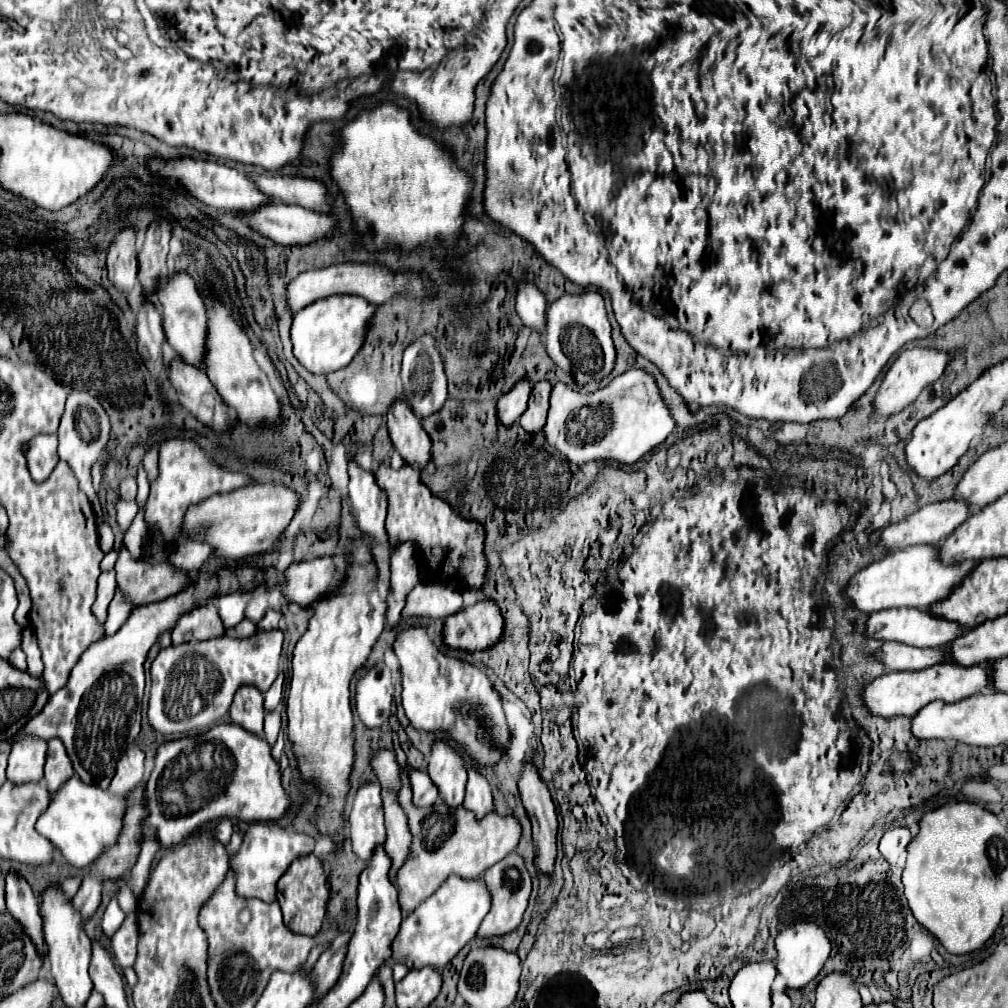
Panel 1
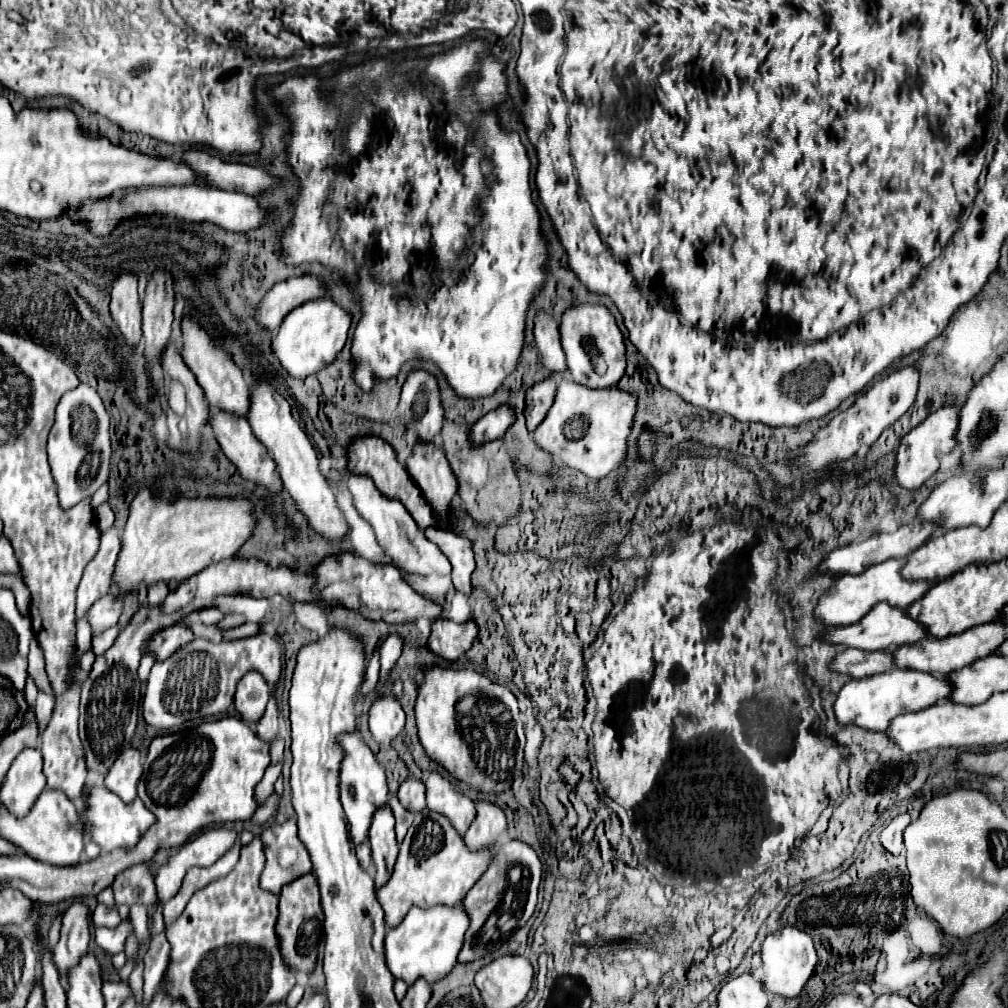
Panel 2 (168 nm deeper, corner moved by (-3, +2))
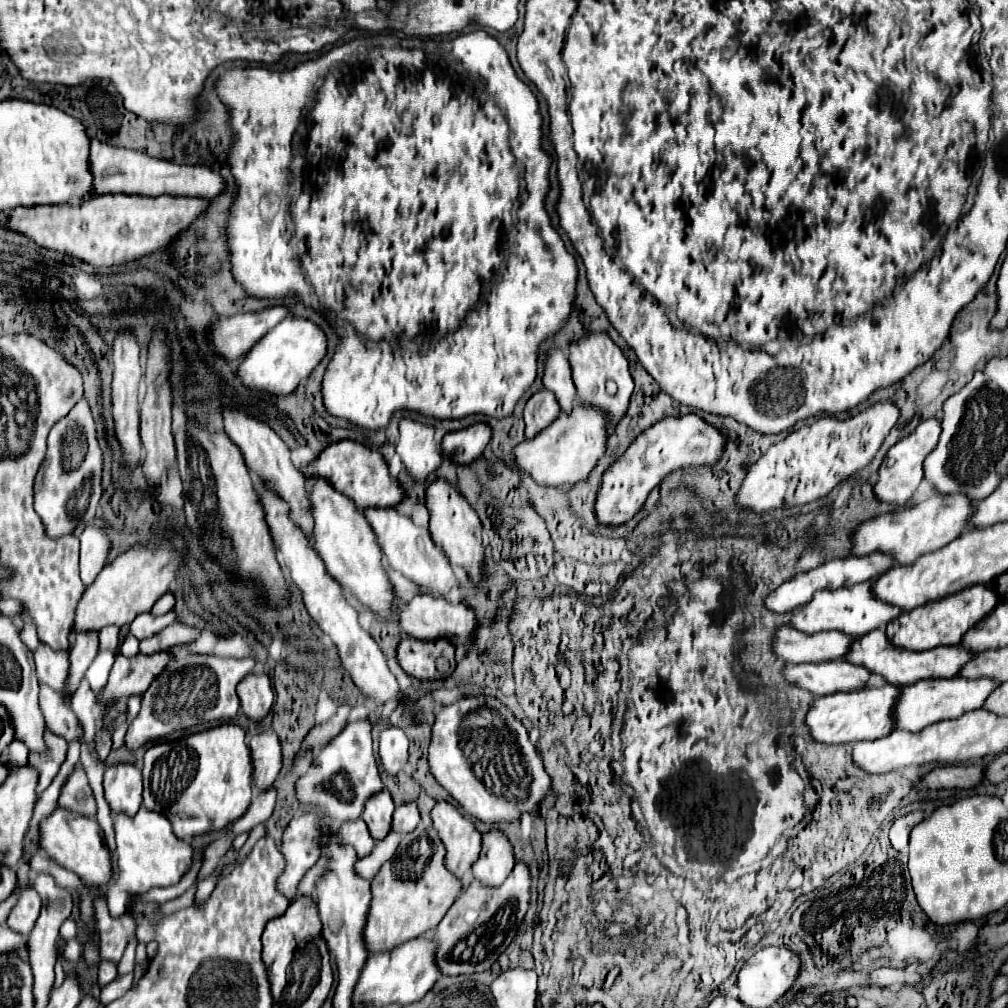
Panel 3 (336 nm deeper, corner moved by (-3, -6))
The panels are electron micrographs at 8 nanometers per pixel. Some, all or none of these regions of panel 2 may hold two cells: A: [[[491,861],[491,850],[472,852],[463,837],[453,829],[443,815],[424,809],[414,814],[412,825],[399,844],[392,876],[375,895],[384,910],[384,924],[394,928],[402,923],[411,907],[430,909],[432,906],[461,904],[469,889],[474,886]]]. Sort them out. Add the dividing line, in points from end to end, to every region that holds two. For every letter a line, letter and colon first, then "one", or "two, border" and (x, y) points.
A: one

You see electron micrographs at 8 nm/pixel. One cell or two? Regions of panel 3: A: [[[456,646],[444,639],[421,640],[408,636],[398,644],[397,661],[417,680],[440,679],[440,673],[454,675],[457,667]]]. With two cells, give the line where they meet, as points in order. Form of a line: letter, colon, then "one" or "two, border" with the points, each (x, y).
A: one

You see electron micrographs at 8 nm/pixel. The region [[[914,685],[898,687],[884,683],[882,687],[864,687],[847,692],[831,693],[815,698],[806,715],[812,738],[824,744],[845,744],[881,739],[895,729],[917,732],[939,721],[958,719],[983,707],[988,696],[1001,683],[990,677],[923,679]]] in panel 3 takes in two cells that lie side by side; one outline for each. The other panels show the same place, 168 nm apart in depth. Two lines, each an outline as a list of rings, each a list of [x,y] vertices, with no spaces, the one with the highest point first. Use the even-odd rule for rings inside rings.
[[[957,674],[952,678],[923,679],[914,685],[901,688],[894,717],[895,729],[905,729],[908,732],[917,732],[939,721],[958,719],[965,713],[970,713],[983,707],[988,696],[1001,683],[990,677],[966,678]]]
[[[886,682],[882,687],[864,687],[815,698],[806,715],[813,740],[824,744],[854,744],[888,736],[896,725],[894,713],[900,691],[901,687]]]

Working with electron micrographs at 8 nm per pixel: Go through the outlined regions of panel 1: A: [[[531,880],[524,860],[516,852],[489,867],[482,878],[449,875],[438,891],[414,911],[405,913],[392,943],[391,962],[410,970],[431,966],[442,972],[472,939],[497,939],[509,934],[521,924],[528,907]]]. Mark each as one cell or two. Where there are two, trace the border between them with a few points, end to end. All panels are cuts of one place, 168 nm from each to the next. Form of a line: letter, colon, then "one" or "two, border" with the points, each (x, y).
A: two, border (482, 877), (488, 888), (491, 904), (478, 926), (476, 937)

